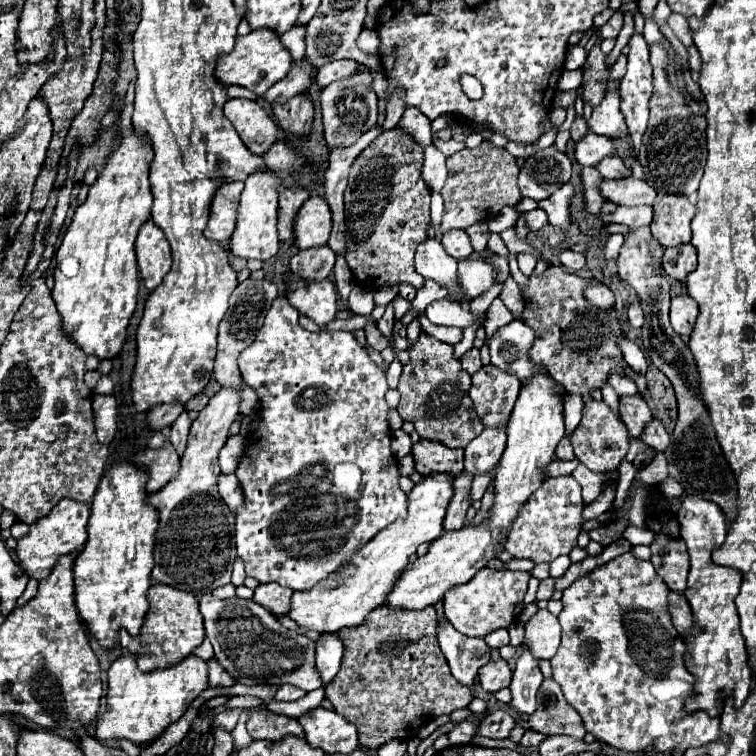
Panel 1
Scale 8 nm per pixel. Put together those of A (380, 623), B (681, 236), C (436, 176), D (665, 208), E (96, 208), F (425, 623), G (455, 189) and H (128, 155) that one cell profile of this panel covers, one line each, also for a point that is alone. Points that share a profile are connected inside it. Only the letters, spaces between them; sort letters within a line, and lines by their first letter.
A F
B D
C
E H
G

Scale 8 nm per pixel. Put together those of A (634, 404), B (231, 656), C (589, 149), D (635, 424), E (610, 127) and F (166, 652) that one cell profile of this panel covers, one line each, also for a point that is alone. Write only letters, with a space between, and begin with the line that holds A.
A D
B
C
E
F

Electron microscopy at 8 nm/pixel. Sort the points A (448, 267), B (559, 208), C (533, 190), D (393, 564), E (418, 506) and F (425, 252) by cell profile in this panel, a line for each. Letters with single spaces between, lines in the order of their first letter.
A F
B
C
D E

